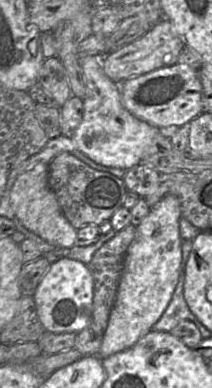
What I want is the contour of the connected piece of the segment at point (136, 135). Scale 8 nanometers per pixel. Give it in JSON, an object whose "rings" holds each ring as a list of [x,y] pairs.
{"rings":[[[99,57],[82,58],[80,66],[86,85],[84,115],[72,139],[81,152],[98,164],[127,170],[139,165],[160,129],[138,119],[125,108],[119,85],[105,75]]]}

